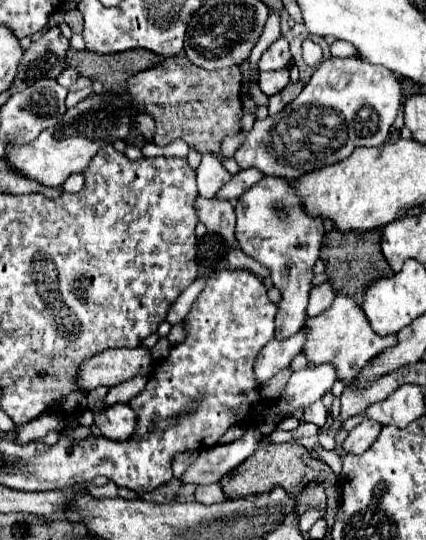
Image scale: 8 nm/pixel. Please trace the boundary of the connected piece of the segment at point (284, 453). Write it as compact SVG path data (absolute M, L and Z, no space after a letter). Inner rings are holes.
M261 444L245 462L241 462L237 468L233 468L229 474L225 474L219 484L223 488L223 494L227 500L237 500L247 494L255 492L267 492L275 486L281 486L287 490L287 494L299 494L303 486L307 486L311 480L321 480L327 488L327 500L329 500L329 524L335 516L335 508L339 506L339 482L331 468L321 462L319 458L313 458L309 450L305 450L299 444Z

